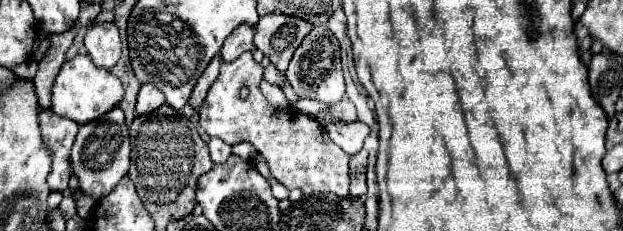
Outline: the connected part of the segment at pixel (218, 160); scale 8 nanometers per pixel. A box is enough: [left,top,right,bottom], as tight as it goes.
[209,138,231,164]

